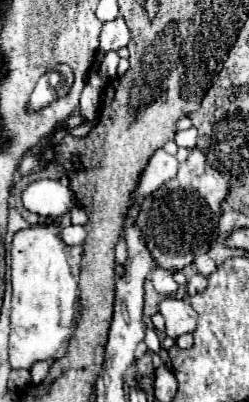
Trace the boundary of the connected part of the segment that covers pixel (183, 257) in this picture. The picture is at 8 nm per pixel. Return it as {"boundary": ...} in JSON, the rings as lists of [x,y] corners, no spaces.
{"boundary":[[[192,150],[188,160],[180,164],[178,174],[160,190],[150,194],[142,204],[138,224],[142,226],[144,240],[156,264],[164,270],[182,270],[192,264],[198,254],[208,252],[218,236],[220,202],[226,198],[230,182],[226,174],[206,164],[202,150]]]}

